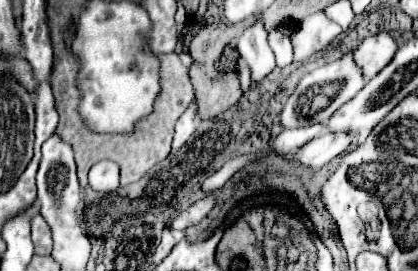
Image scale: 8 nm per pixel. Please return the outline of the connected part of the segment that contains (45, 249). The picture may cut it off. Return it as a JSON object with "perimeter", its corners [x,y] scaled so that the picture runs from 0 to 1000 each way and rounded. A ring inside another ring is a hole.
{"perimeter":[[[89,793],[89,808],[74,830],[79,852],[79,897],[84,897],[84,934],[89,941],[117,941],[122,934],[122,845],[108,823],[108,808],[98,793]]]}

